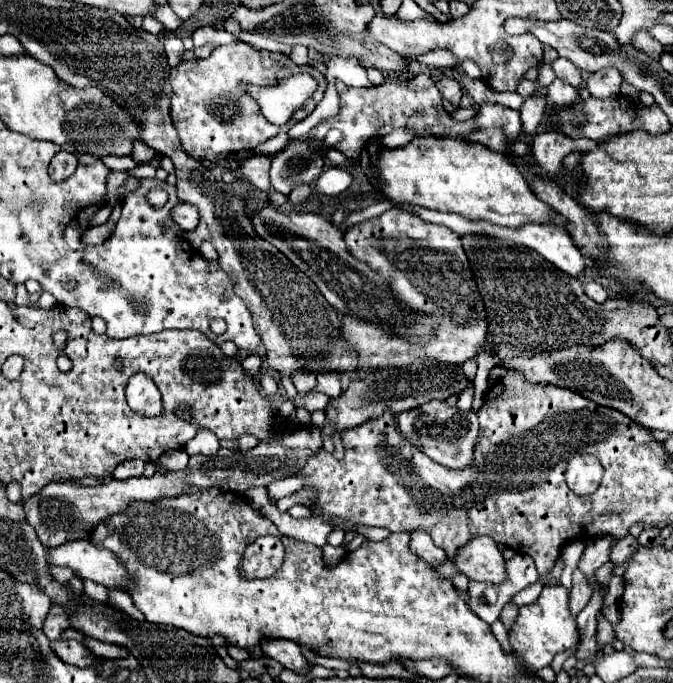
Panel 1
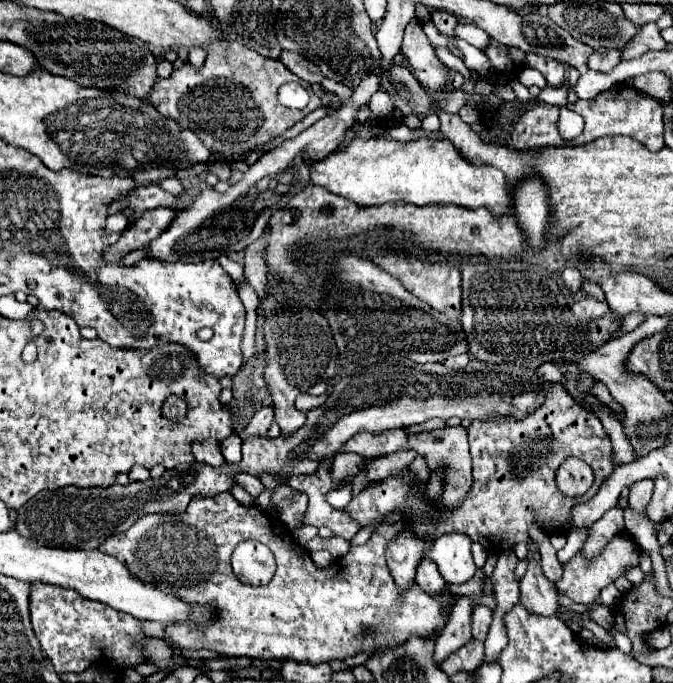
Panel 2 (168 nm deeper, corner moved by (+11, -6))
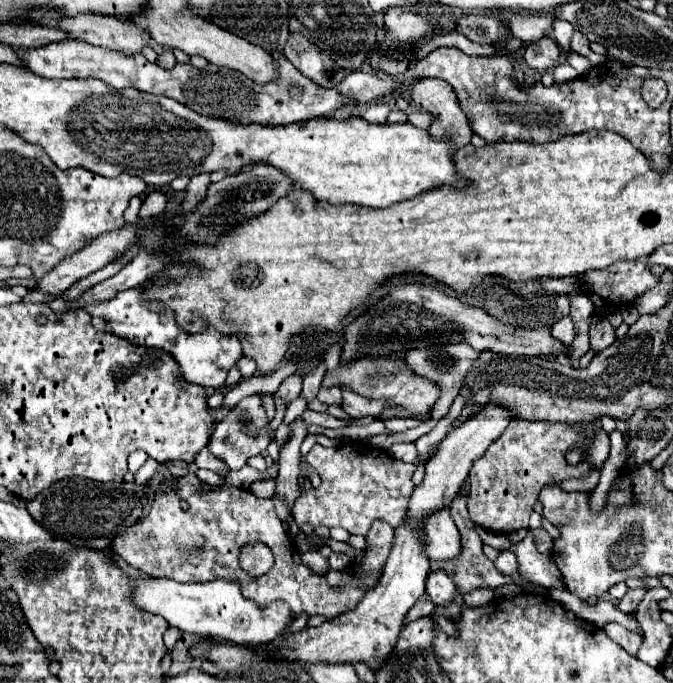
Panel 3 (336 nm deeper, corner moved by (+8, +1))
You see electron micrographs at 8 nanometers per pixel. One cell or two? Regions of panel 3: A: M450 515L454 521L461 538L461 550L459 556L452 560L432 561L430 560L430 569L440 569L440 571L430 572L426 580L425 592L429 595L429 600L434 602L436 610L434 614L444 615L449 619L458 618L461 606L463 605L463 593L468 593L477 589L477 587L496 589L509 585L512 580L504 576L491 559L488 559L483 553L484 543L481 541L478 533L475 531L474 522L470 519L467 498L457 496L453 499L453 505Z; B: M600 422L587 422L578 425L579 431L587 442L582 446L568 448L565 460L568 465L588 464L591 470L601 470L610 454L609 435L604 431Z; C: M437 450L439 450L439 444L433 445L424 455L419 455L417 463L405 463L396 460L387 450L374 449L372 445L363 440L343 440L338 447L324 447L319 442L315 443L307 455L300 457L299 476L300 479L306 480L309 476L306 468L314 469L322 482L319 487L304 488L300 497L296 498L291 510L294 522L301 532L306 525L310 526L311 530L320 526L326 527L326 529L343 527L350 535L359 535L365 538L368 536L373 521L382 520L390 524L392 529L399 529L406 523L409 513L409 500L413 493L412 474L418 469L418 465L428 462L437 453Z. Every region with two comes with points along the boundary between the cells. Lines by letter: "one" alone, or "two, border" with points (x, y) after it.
A: two, border (440, 571), (442, 570), (453, 581), (456, 586), (456, 596), (450, 603), (437, 606)
B: one
C: one

